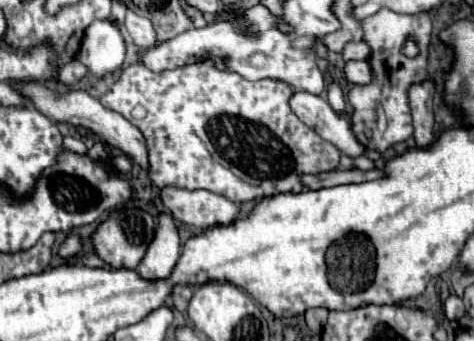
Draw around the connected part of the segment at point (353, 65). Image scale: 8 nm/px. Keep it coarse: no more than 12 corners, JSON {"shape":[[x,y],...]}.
{"shape":[[365,60],[345,64],[345,78],[351,84],[365,84],[371,78]]}

